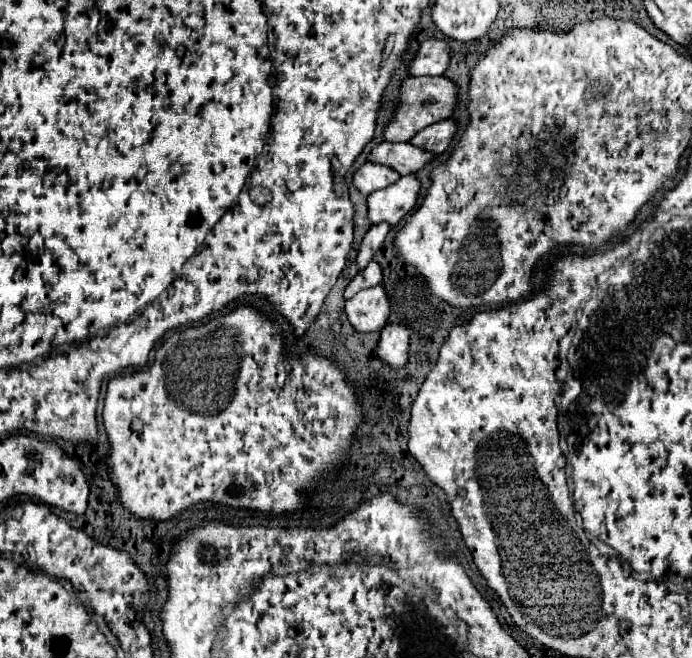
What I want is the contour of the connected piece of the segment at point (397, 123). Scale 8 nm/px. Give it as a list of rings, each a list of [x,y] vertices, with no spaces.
[[[409,76],[401,86],[403,104],[399,106],[391,124],[385,128],[385,140],[387,142],[409,142],[419,130],[435,122],[451,118],[459,102],[457,94],[459,94],[459,88],[455,86],[453,80],[445,76]]]

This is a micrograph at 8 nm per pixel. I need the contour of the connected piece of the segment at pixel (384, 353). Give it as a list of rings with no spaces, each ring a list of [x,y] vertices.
[[[387,324],[381,330],[381,340],[377,346],[377,354],[393,368],[401,368],[407,364],[409,350],[409,332],[401,324]]]

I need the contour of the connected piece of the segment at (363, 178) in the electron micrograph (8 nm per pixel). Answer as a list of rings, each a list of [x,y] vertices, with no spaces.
[[[367,162],[365,166],[361,166],[357,172],[355,172],[355,186],[361,190],[365,190],[363,194],[369,196],[371,192],[375,190],[381,190],[381,188],[387,188],[389,184],[397,182],[401,176],[391,170],[389,166],[381,166],[381,164],[373,164],[373,162]]]

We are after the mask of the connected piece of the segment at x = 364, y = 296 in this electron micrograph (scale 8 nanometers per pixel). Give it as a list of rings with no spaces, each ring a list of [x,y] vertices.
[[[383,284],[357,292],[353,298],[347,300],[345,312],[355,330],[359,332],[381,330],[389,318],[389,300]]]

